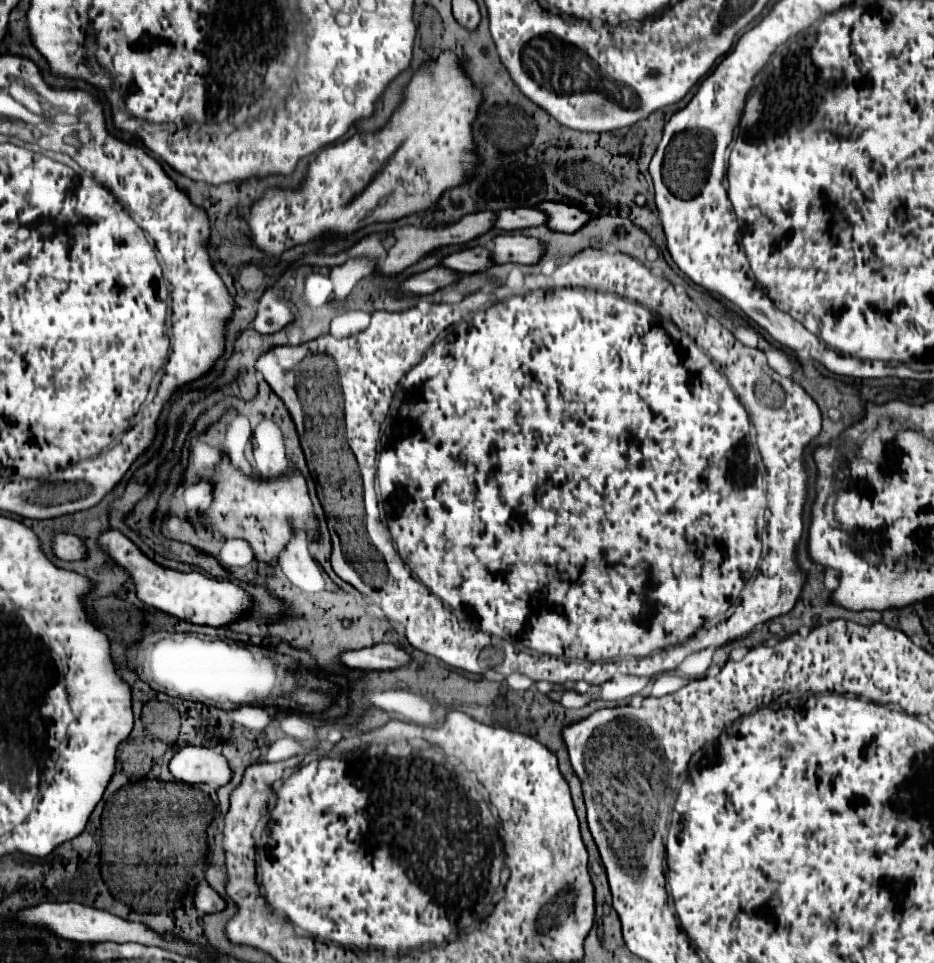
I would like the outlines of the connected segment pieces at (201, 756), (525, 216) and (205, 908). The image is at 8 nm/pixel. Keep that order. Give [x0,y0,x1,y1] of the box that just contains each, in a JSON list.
[[169,746,231,786],[495,208,545,230],[193,882,225,914]]

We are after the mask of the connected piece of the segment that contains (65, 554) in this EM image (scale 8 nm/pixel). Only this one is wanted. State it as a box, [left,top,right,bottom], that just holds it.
[51,534,85,560]

